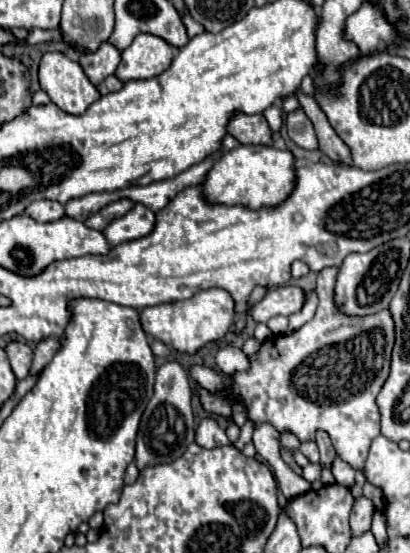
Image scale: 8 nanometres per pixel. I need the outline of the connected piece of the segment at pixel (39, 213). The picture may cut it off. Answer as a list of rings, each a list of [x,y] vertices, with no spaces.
[[[34,200],[26,210],[22,212],[24,216],[30,216],[36,222],[52,222],[64,216],[64,206],[60,202],[50,202],[50,200]]]

